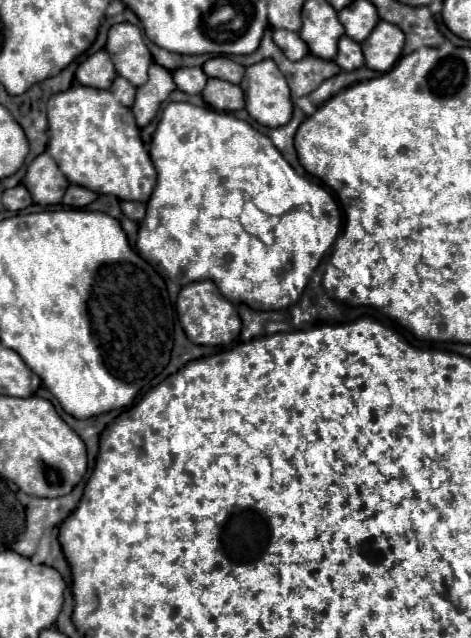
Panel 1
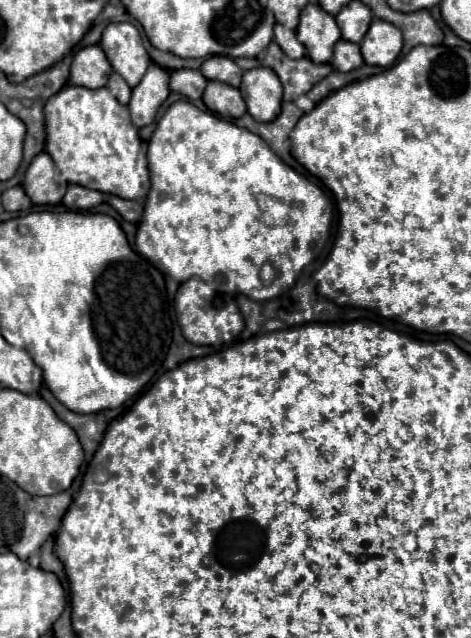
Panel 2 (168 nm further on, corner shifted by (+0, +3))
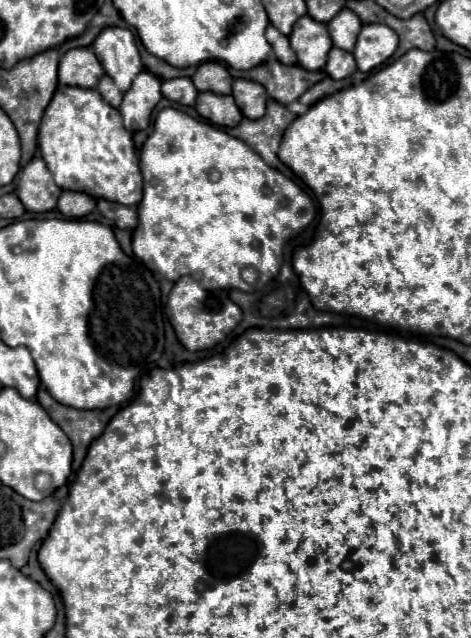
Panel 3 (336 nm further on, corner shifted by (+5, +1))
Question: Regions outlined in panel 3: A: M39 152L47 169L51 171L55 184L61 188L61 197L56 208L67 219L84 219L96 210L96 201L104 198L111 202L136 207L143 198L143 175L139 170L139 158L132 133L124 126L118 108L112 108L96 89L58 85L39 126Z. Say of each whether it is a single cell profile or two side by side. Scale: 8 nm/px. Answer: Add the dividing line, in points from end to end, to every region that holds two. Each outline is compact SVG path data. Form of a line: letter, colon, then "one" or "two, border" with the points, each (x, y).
A: two, border (62, 193), (65, 190), (85, 192), (96, 200)

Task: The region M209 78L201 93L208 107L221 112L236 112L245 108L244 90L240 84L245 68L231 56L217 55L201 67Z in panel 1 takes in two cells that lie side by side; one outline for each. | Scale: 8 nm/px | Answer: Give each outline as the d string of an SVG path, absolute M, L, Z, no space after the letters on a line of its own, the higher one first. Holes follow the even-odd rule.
M217 55L208 59L201 67L208 78L224 79L233 84L241 83L245 68L236 63L231 56Z
M209 78L201 93L208 107L221 112L236 112L245 108L244 90L240 84L224 79Z

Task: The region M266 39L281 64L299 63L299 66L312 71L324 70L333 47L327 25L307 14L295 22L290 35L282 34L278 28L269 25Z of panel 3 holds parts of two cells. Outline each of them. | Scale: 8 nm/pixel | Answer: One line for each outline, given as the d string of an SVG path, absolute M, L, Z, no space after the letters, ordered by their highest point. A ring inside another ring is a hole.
M307 14L300 16L288 37L299 66L312 71L324 70L333 47L324 22L313 20Z
M269 25L266 28L266 39L272 47L272 53L281 64L293 65L298 63L294 49L291 48L289 37L279 32L278 28Z

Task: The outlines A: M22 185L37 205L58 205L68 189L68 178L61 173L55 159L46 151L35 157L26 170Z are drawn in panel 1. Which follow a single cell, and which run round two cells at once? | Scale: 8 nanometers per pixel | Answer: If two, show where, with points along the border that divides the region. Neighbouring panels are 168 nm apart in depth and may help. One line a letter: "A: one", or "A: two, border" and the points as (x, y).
A: one

